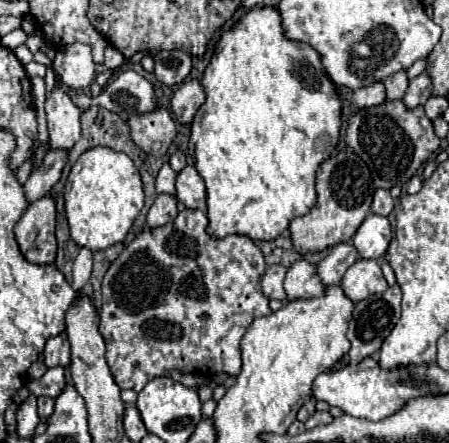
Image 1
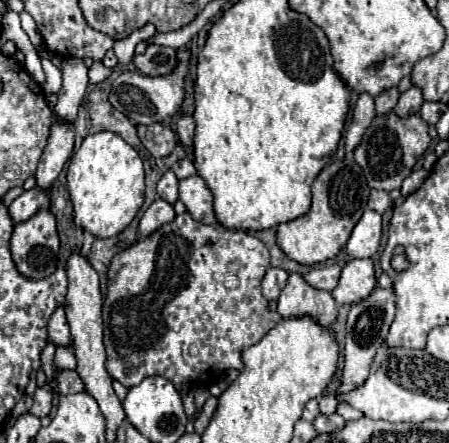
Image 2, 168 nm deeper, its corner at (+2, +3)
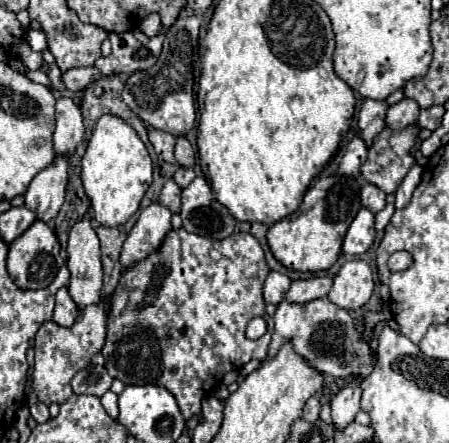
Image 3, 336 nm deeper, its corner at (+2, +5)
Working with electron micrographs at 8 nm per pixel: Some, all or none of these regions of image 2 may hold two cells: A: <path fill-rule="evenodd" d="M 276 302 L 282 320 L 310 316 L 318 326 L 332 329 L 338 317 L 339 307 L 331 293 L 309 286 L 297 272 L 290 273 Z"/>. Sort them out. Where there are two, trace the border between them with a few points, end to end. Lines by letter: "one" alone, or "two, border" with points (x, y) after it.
A: one

